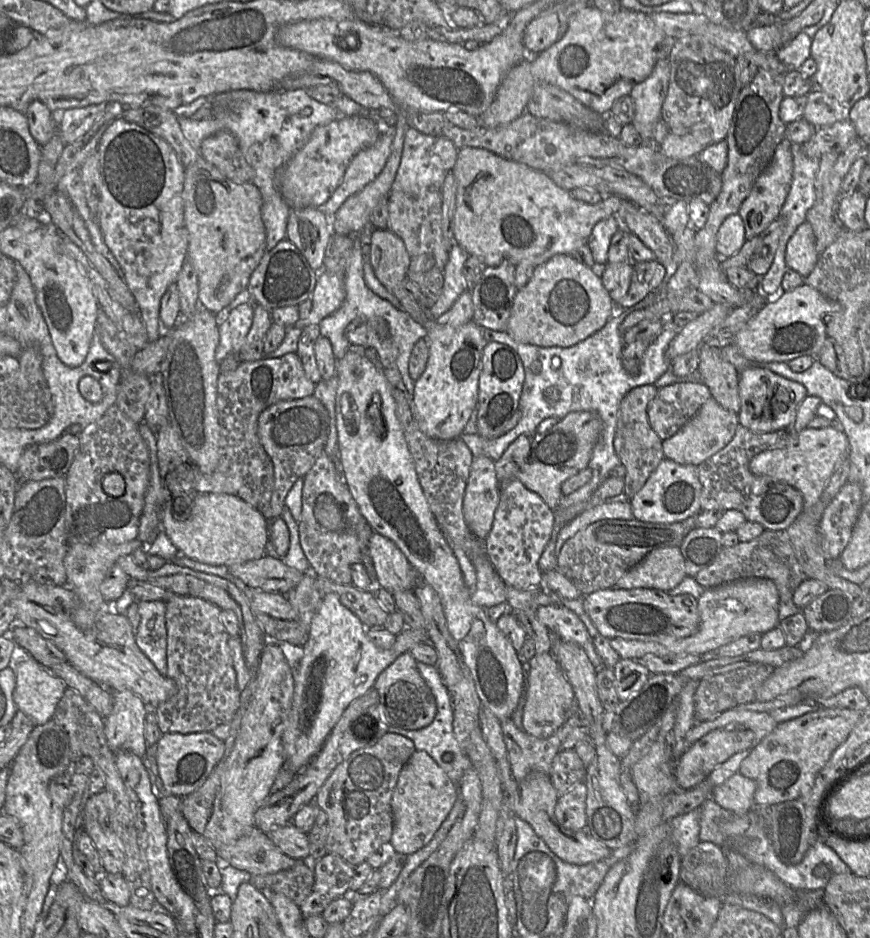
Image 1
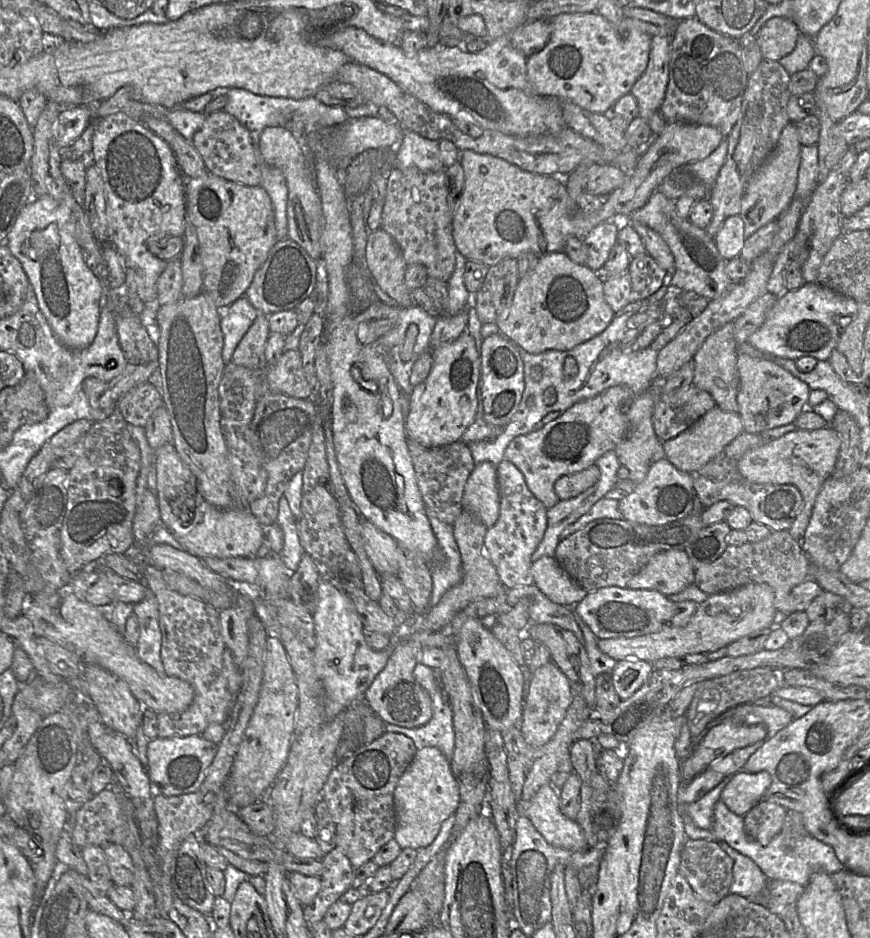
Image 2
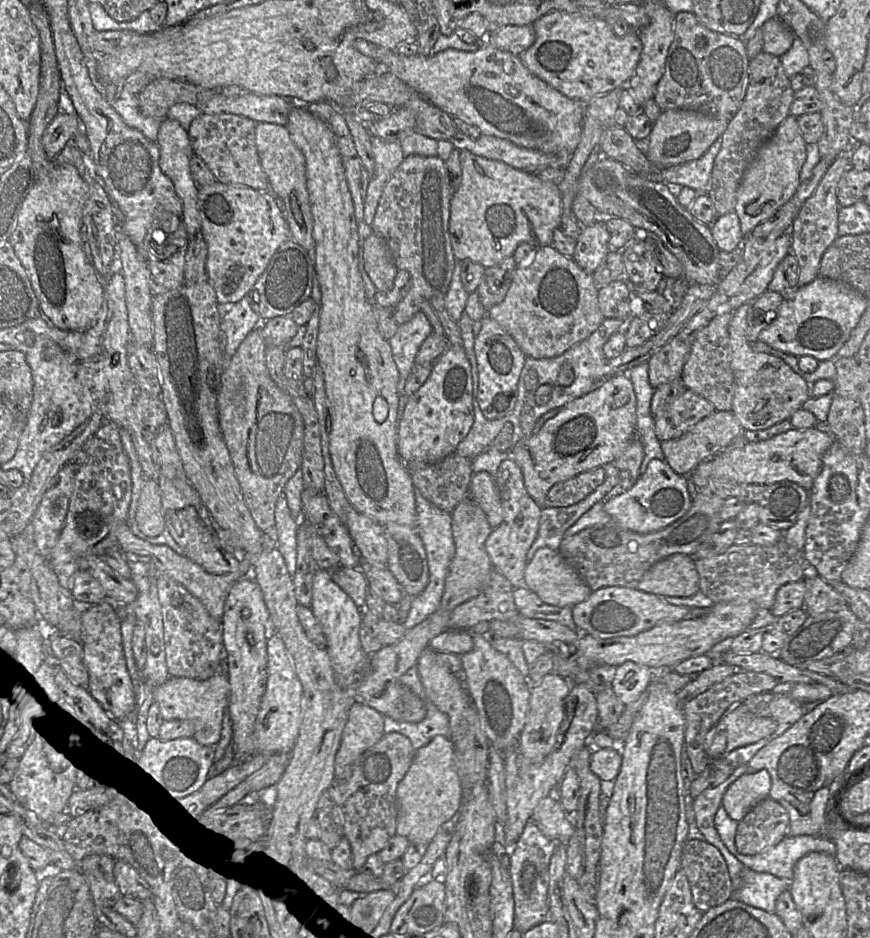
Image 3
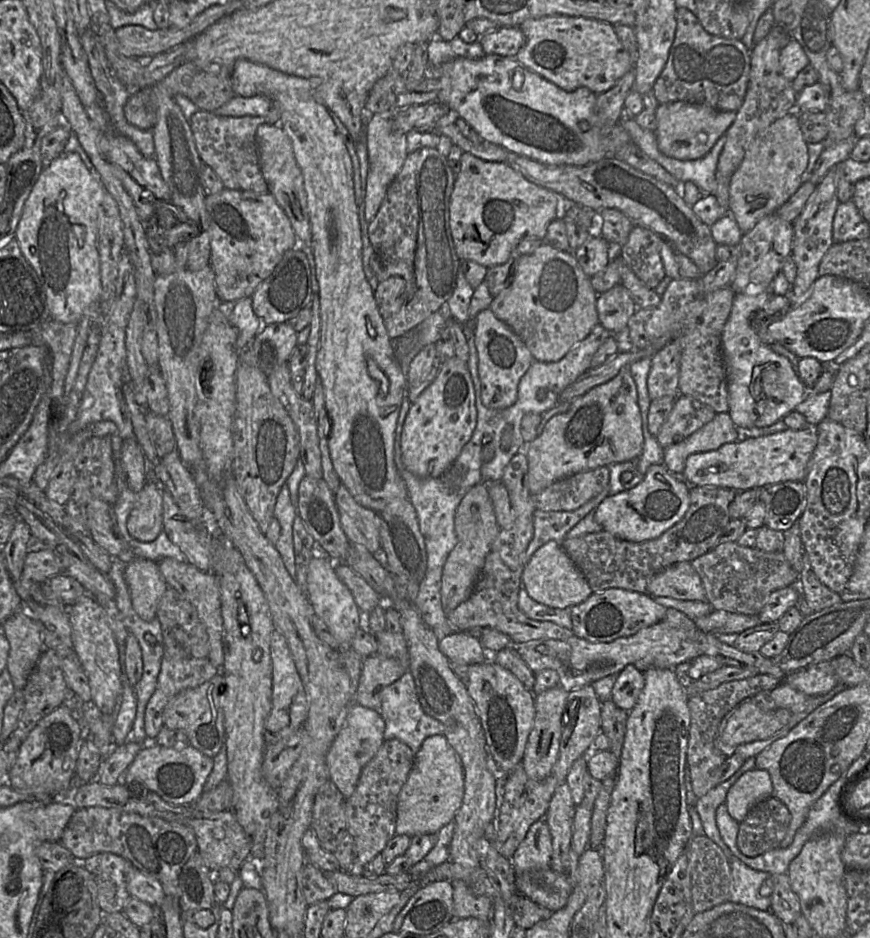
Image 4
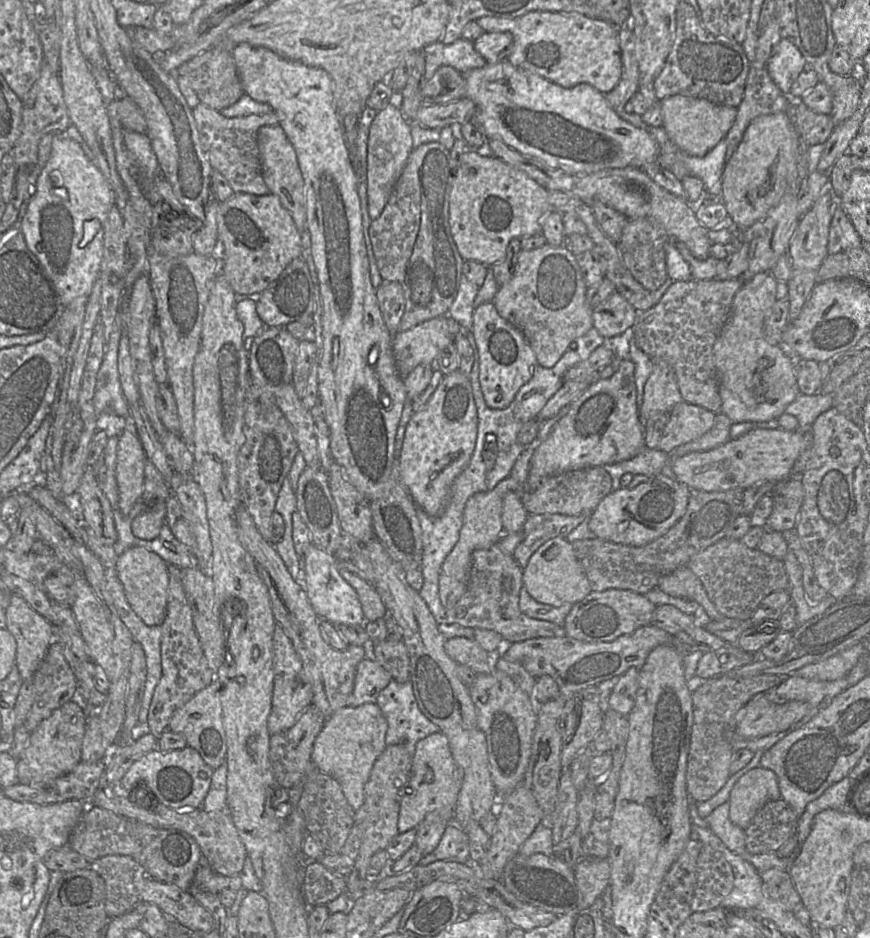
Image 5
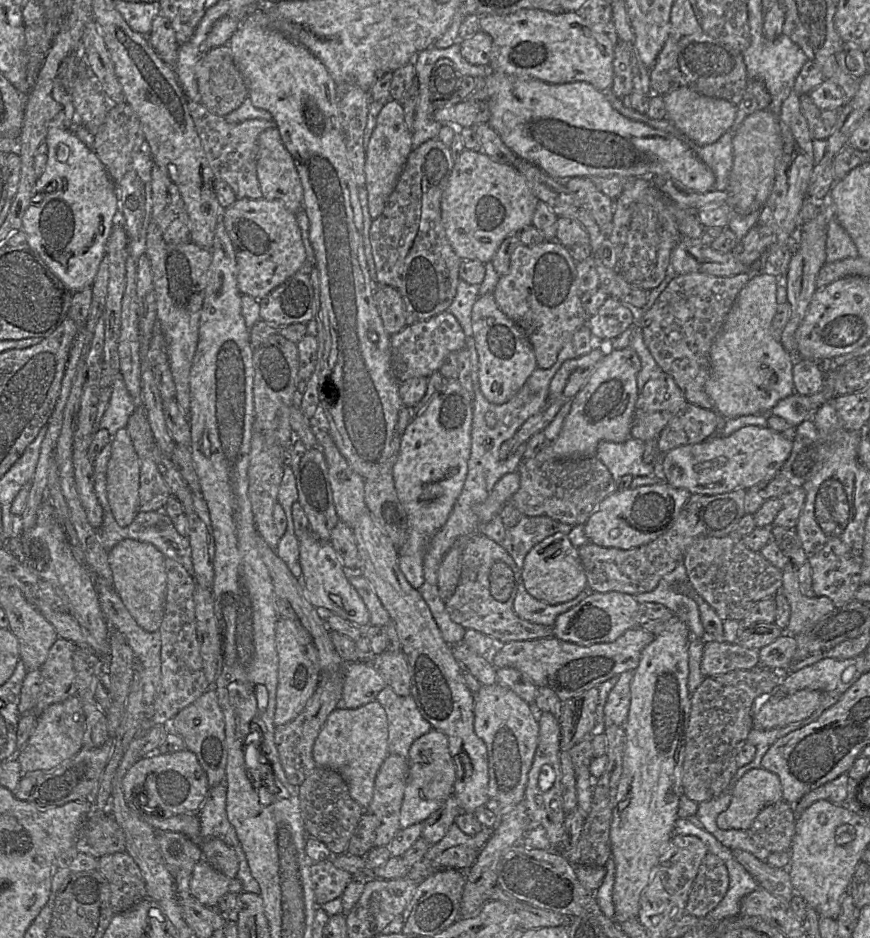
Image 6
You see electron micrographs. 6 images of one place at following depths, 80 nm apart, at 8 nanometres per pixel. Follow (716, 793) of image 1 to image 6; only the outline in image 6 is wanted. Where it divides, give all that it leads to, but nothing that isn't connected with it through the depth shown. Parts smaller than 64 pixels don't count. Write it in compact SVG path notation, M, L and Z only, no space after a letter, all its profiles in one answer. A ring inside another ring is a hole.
M763 767L753 768L734 785L731 803L718 815L717 824L721 829L748 830L764 807L781 800L783 800L783 792L779 776Z

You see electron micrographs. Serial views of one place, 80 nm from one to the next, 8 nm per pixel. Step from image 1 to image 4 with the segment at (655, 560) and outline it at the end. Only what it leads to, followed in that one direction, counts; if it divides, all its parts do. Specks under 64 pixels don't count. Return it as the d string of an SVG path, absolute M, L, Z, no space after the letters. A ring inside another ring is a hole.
M691 562L676 563L655 574L647 584L652 597L670 597L678 600L707 601L701 579Z

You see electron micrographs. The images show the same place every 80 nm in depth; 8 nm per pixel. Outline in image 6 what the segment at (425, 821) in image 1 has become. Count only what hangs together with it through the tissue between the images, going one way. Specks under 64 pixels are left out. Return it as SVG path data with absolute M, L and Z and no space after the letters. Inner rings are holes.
M433 728L413 742L409 750L408 763L407 785L399 815L401 829L423 823L454 794L456 781L456 767L450 754L448 737L440 730Z

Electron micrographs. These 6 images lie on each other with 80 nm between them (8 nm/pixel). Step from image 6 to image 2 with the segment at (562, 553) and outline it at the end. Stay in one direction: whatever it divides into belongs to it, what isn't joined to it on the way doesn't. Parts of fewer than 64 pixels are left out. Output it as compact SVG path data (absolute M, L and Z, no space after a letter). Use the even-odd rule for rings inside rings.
M543 556L530 568L534 585L552 602L572 606L588 594L558 564L555 557Z

